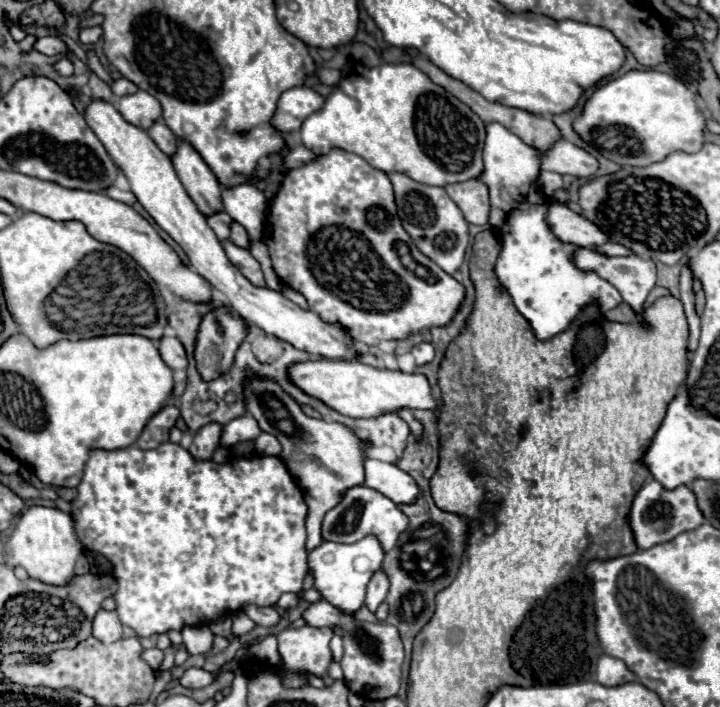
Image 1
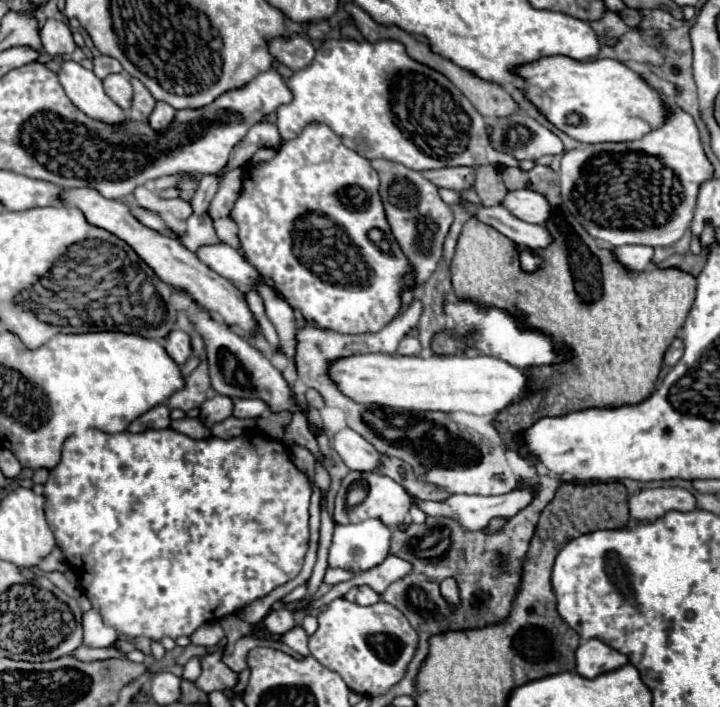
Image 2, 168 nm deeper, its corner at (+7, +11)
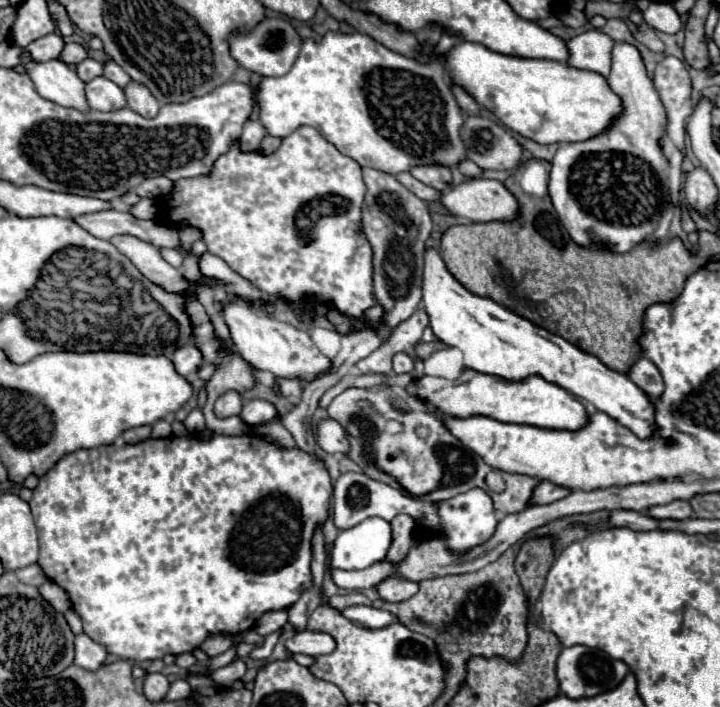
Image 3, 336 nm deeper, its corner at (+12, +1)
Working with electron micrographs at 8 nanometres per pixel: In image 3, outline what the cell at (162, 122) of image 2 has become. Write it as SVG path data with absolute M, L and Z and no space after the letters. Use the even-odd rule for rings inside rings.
M130 83L126 89L126 99L128 99L128 107L132 111L136 111L138 115L152 119L158 115L160 111L160 103L152 97L152 93L146 87L140 87L140 83Z

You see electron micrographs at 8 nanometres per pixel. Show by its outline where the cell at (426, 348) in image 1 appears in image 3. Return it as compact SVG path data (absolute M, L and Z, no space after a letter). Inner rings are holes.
M398 353L394 357L394 373L410 373L414 369L414 359L408 353Z

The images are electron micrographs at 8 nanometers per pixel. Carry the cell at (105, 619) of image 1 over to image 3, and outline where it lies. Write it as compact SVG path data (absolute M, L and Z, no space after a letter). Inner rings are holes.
M86 633L76 635L76 659L74 659L74 665L94 671L96 667L100 667L106 661L106 657L108 657L106 647L92 641Z

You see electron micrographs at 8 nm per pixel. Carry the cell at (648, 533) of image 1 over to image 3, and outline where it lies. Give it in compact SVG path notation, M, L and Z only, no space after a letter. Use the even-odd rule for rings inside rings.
M676 501L676 503L668 503L668 505L658 505L658 507L650 507L646 511L648 517L652 519L674 519L674 521L682 521L682 519L690 519L692 507L688 501Z

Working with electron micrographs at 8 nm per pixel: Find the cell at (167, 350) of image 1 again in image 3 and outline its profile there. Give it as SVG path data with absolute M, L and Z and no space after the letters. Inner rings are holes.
M184 345L184 347L180 347L180 349L174 351L172 363L174 363L176 371L186 377L186 375L194 373L204 361L202 361L200 351L198 351L194 345Z

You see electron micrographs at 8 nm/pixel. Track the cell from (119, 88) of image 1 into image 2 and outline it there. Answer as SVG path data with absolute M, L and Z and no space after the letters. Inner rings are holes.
M99 55L99 57L93 57L93 73L97 75L97 77L107 77L107 75L111 75L111 73L121 73L123 71L123 67L121 67L121 63L117 61L117 59L113 59L113 57L105 57L105 55Z

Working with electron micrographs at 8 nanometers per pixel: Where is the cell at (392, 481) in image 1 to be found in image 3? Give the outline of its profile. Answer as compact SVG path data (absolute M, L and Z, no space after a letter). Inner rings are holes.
M324 419L318 423L316 439L318 439L318 445L330 455L336 455L336 453L348 455L348 451L350 451L346 431L334 419Z

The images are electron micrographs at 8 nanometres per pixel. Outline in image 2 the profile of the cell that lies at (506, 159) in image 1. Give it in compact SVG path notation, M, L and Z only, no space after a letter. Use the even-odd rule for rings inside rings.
M519 245L517 249L519 249L521 269L523 269L523 271L535 271L537 267L541 267L541 259L539 259L531 249L527 249L527 247L523 247L523 245Z

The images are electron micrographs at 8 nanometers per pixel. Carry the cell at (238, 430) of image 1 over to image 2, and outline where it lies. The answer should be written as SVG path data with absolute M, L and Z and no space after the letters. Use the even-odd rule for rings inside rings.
M235 399L233 415L239 419L255 419L267 409L265 401L261 399Z

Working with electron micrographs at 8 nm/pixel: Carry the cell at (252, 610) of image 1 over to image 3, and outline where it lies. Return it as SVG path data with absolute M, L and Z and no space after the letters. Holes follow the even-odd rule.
M300 631L294 633L284 641L286 649L290 653L304 653L304 655L324 655L334 649L334 639L324 633L312 633L312 631Z

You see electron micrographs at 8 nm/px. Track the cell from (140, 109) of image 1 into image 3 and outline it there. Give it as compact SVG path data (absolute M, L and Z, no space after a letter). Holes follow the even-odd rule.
M106 77L92 79L92 83L86 83L86 99L92 109L96 111L118 111L126 105L126 95L116 83L112 83Z

